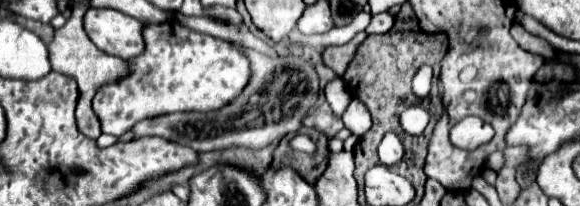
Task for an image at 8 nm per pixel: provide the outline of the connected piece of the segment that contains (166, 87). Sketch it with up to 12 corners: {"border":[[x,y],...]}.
{"border":[[177,20],[147,24],[145,50],[103,84],[105,134],[171,112],[217,112],[251,62]]}

